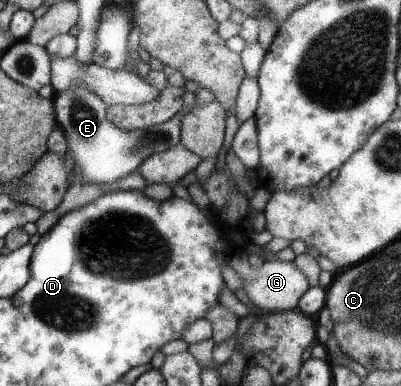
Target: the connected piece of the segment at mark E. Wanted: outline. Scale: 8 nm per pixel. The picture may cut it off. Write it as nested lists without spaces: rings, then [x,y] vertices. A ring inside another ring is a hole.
[[[76,85],[73,88],[67,89],[65,92],[55,93],[55,96],[52,99],[54,101],[54,109],[55,109],[55,116],[56,116],[56,120],[57,120],[57,125],[59,127],[61,127],[61,129],[63,130],[63,132],[65,134],[66,141],[67,141],[67,144],[68,144],[68,150],[71,151],[72,159],[74,160],[74,164],[80,168],[79,172],[81,172],[81,174],[84,176],[84,178],[88,182],[91,182],[91,183],[92,182],[93,183],[95,182],[97,184],[103,184],[103,182],[115,182],[115,180],[119,180],[119,178],[123,178],[123,176],[127,176],[127,174],[131,174],[131,172],[137,171],[138,168],[141,166],[141,164],[143,164],[143,162],[145,162],[145,160],[147,160],[147,158],[149,158],[151,155],[154,155],[155,153],[160,153],[160,152],[166,151],[168,148],[171,148],[172,146],[175,146],[180,141],[180,139],[181,139],[181,128],[180,128],[180,126],[181,126],[181,121],[182,121],[183,114],[185,114],[191,107],[194,107],[194,106],[197,106],[197,105],[200,105],[200,104],[203,104],[203,103],[209,103],[209,102],[212,102],[212,101],[214,101],[216,99],[215,98],[215,95],[208,88],[201,88],[198,92],[195,93],[195,95],[196,95],[196,103],[193,106],[183,105],[182,106],[182,109],[177,114],[175,114],[175,116],[173,118],[170,118],[168,121],[159,123],[158,125],[148,126],[147,128],[144,128],[143,130],[132,130],[132,131],[128,131],[128,130],[119,128],[118,126],[115,126],[115,124],[113,124],[107,118],[108,104],[98,94],[95,94],[94,92],[91,92],[90,89],[88,89],[84,85],[82,85],[81,87],[79,87],[78,85]]]

